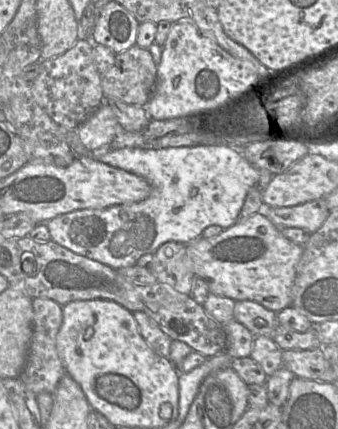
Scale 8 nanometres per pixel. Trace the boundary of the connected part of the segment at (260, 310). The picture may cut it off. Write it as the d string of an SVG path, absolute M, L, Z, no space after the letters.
M252 300L235 301L234 305L234 318L251 332L254 339L258 336L273 339L279 325L277 313Z

